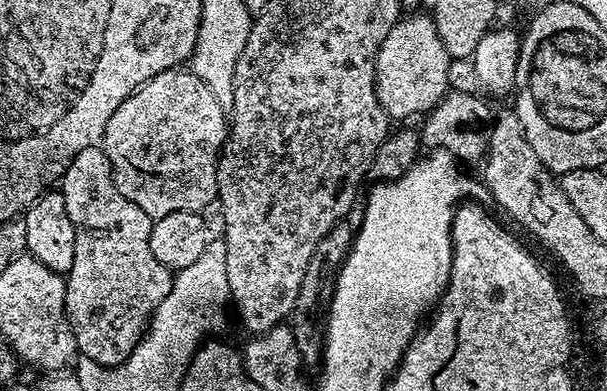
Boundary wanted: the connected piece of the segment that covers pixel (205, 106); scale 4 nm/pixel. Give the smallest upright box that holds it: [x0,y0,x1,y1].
[103,67,227,219]

